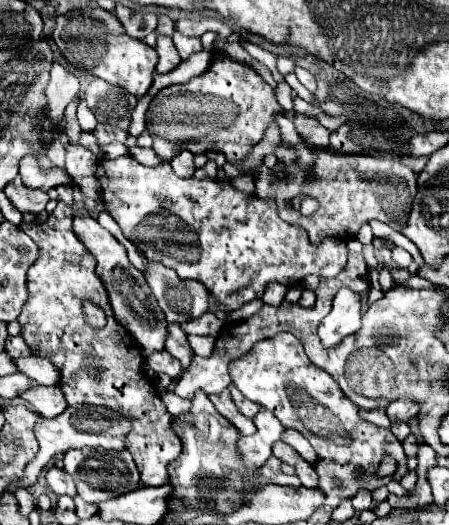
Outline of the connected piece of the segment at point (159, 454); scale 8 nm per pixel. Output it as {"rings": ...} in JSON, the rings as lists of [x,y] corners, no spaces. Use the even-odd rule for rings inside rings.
{"rings":[[[60,200],[54,212],[48,214],[48,220],[44,222],[24,222],[20,228],[38,244],[38,260],[30,266],[28,276],[26,276],[26,286],[28,286],[28,300],[26,306],[22,308],[22,314],[18,316],[18,324],[22,328],[22,338],[26,346],[30,348],[32,356],[42,356],[48,358],[60,372],[60,390],[64,392],[66,402],[72,404],[94,404],[94,406],[104,406],[110,410],[116,410],[132,420],[132,430],[126,434],[126,450],[132,454],[140,480],[144,486],[164,486],[166,484],[166,464],[174,460],[182,452],[182,442],[178,436],[172,432],[172,416],[166,412],[164,402],[160,400],[154,384],[140,372],[142,370],[142,354],[138,350],[138,344],[134,338],[126,332],[124,326],[120,326],[114,320],[106,288],[102,286],[102,280],[94,272],[94,256],[86,252],[86,246],[78,240],[72,228],[74,212]],[[88,298],[96,302],[108,316],[108,324],[102,330],[92,330],[82,312],[82,300]]]}

